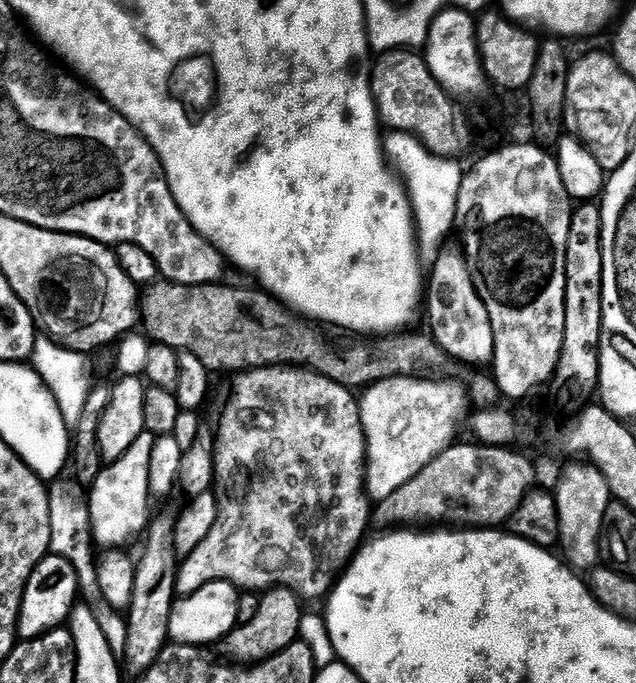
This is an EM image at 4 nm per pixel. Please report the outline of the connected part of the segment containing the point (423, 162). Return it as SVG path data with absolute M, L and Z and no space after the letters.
M389 131L383 139L385 155L402 177L418 229L418 246L423 252L434 252L440 239L455 223L458 194L463 180L462 168L451 159L429 151L419 139L405 132Z

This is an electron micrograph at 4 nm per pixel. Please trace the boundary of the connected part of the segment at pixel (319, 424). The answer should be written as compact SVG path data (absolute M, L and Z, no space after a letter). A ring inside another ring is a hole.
M282 366L250 368L231 377L232 392L227 393L226 399L232 406L226 410L226 422L218 422L226 426L215 429L214 475L216 500L220 503L220 509L214 512L212 529L206 534L205 540L183 557L184 565L180 573L175 573L175 591L180 596L194 594L210 582L225 580L238 590L249 588L255 594L288 588L305 601L316 600L319 596L327 597L342 569L365 539L364 531L368 524L370 528L366 445L359 399L353 389L344 388L315 370L288 366L286 380L282 380L286 400L268 400L278 374L282 374ZM256 406L266 406L264 416L256 424L240 426L238 412Z

